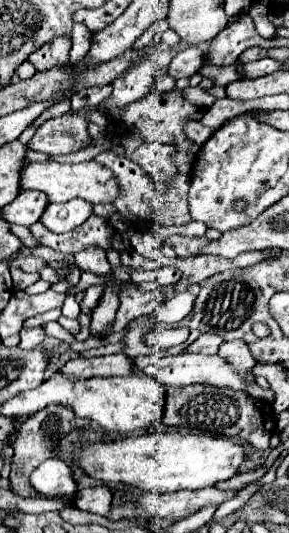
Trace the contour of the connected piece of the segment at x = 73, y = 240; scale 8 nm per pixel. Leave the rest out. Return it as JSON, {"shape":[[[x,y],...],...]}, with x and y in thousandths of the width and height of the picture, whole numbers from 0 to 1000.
{"shape":[[[318,402],[277,428],[194,439],[145,424],[145,417],[125,417],[104,424],[111,443],[131,450],[131,458],[166,462],[180,469],[201,469],[215,477],[263,477],[304,462],[332,462],[353,469],[388,465],[388,428],[367,409]]]}

